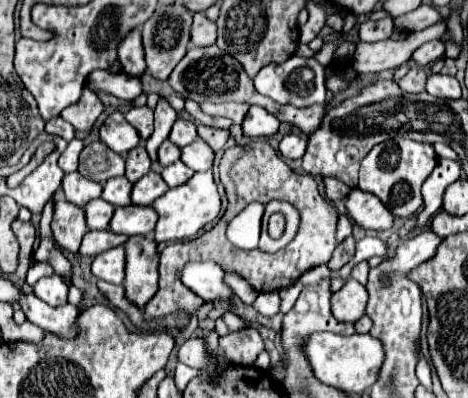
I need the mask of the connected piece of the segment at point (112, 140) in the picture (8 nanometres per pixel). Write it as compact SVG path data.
M113 111L105 119L103 127L99 129L99 135L101 135L101 141L109 149L117 151L119 155L127 155L127 151L135 149L141 143L141 137L139 133L135 133L135 127L129 125L125 115L119 111Z

